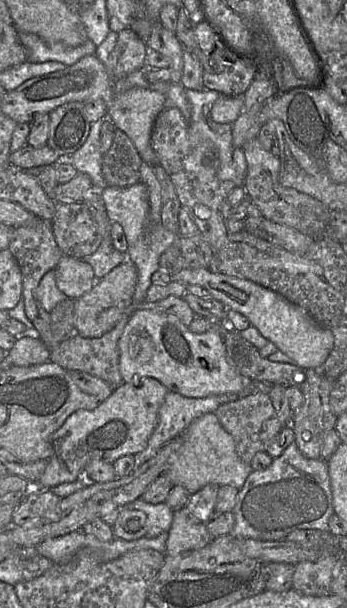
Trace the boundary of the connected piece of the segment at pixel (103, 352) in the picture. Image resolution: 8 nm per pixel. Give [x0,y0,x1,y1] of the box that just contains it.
[49,301,134,389]

